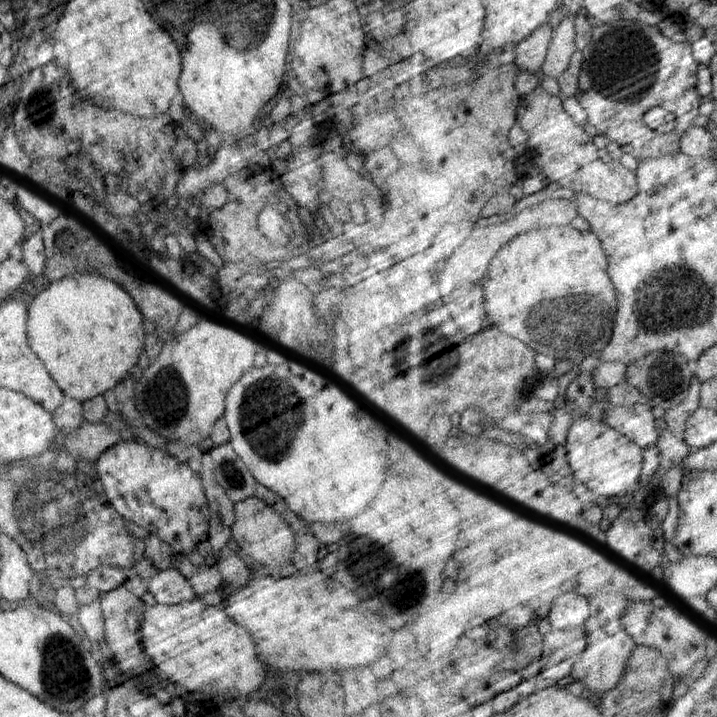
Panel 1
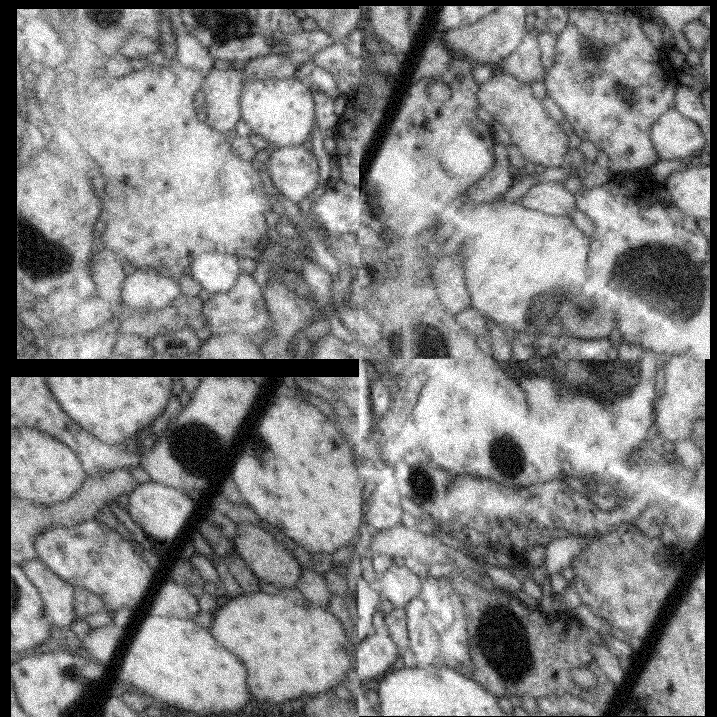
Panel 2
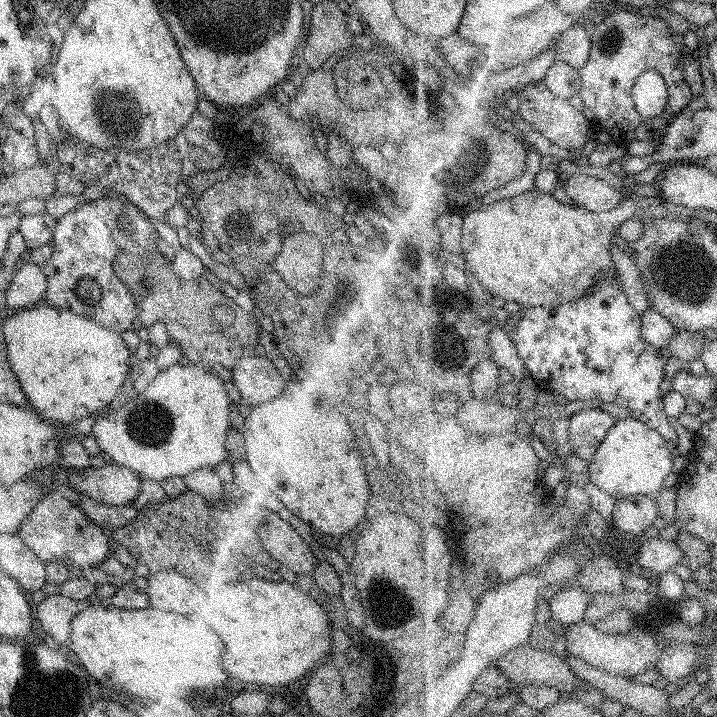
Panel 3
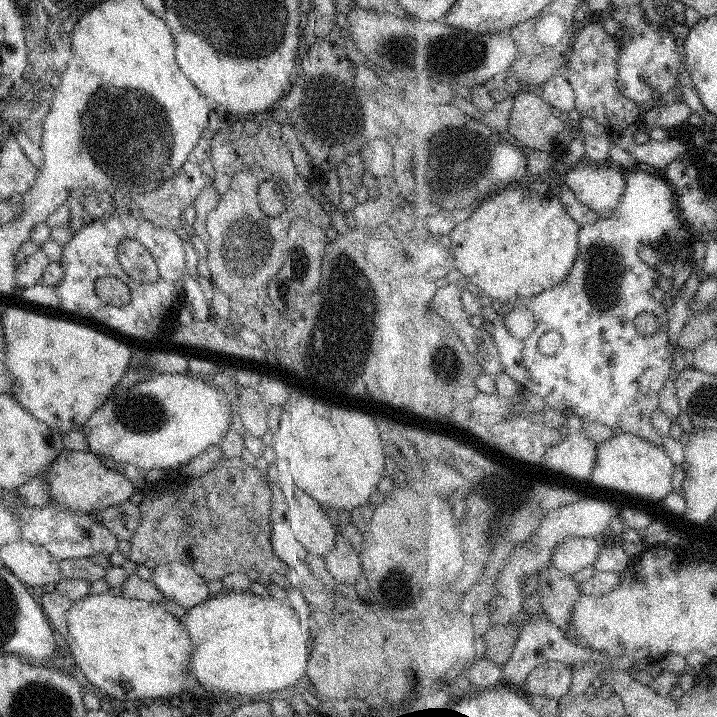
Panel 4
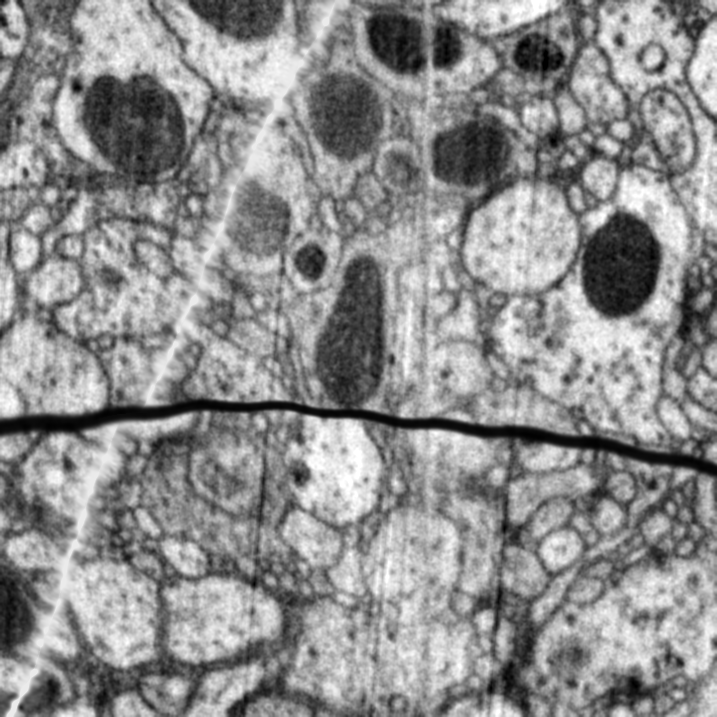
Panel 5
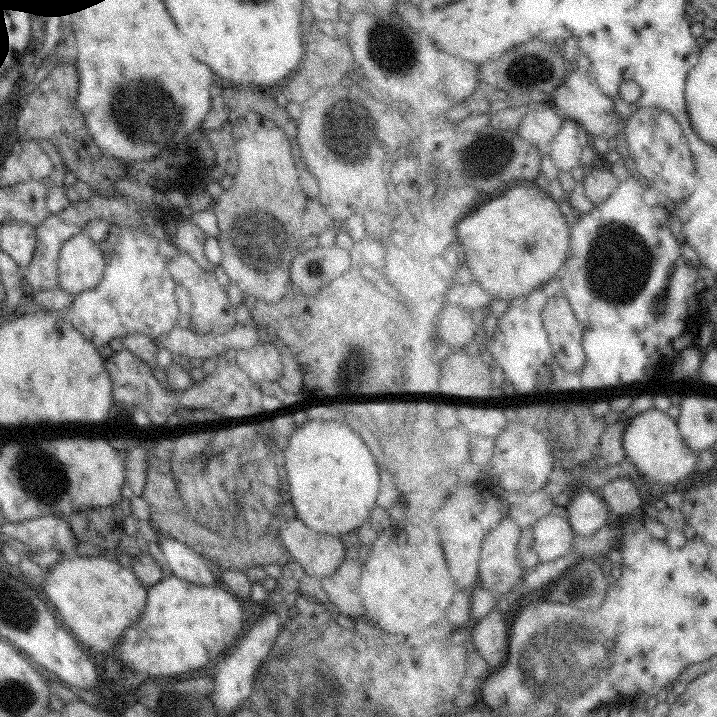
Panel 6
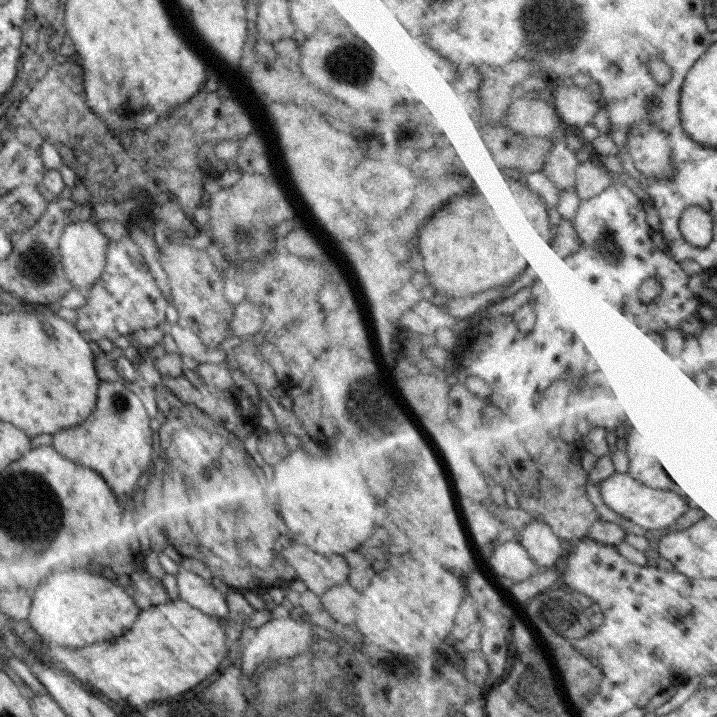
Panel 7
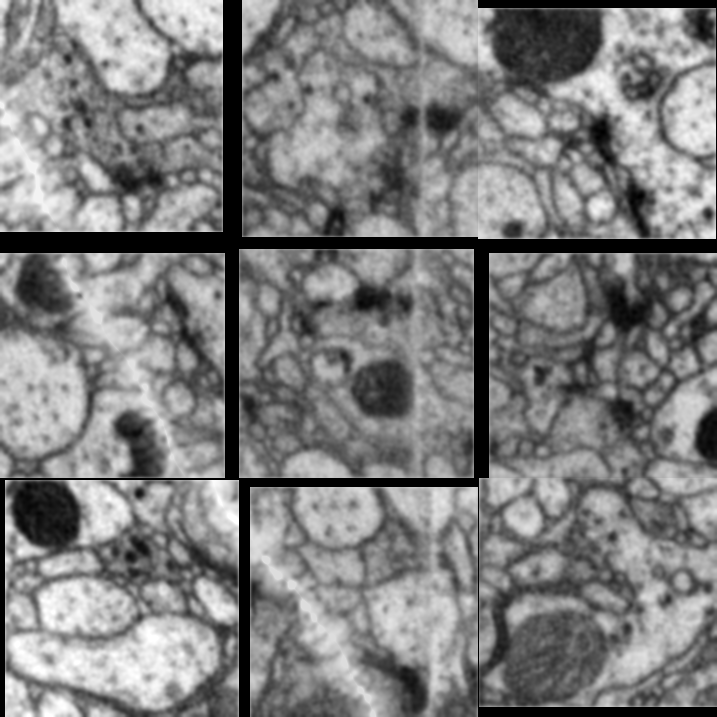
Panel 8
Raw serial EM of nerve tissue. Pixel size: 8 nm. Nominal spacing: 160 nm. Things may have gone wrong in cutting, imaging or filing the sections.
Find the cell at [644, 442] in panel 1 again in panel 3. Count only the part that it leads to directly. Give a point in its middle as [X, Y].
[588, 428]

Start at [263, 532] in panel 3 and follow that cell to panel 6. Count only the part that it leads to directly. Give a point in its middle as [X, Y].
[317, 555]

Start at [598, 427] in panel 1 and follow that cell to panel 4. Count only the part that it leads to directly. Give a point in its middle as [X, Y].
[629, 478]

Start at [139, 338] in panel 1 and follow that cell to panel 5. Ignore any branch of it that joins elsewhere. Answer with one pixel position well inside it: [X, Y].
[67, 389]

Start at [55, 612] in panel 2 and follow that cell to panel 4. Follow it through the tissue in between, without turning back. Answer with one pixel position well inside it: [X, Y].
[30, 563]

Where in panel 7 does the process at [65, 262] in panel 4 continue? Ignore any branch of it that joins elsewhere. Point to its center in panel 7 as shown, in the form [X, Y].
[126, 299]

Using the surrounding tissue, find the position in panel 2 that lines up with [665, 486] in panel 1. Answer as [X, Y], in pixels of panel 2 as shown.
[331, 125]

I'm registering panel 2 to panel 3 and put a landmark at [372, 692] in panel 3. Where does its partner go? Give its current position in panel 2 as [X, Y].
[23, 346]

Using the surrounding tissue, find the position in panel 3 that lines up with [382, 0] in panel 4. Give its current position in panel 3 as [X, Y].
[381, 12]

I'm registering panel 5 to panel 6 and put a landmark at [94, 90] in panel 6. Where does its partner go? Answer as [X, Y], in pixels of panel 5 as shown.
[89, 97]

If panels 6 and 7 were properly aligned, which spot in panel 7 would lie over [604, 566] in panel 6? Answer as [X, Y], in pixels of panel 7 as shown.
[582, 598]

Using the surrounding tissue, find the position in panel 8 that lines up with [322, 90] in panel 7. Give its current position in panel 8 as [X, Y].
[364, 53]

